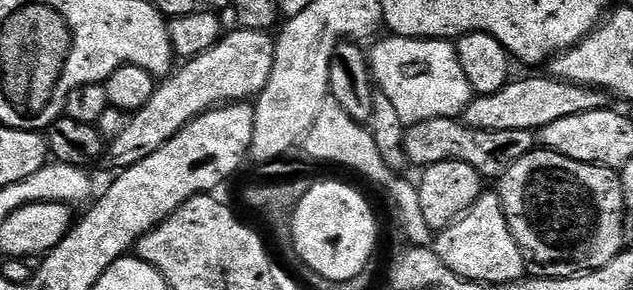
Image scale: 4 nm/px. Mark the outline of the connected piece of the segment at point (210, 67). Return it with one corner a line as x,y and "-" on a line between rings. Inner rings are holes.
244,30
224,33
219,43
201,56
186,59
180,68
172,69
166,78
156,85
153,100
127,119
125,132
110,139
105,154
116,171
128,170
133,164
141,164
145,156
153,156
157,148
169,144
173,136
180,134
197,116
216,106
233,102
258,99
269,84
273,72
276,39
266,30

